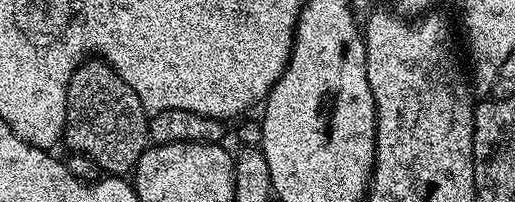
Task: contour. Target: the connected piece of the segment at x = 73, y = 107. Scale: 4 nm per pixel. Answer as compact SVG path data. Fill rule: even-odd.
M90 57L81 63L75 69L67 89L64 146L69 146L70 152L91 157L91 161L101 166L102 172L113 177L125 177L132 172L149 142L149 119L139 97L135 97L135 89L131 89L131 85L115 73L113 66L100 57Z

